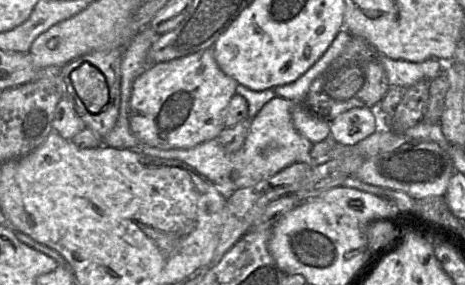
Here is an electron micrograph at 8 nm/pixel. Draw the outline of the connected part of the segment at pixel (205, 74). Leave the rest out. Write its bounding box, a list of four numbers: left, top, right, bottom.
[129,49,238,149]

